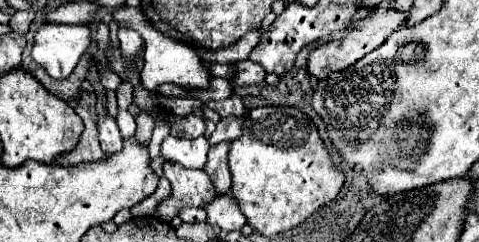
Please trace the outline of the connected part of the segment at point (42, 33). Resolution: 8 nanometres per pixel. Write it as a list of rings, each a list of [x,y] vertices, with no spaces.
[[[45,22],[35,34],[31,56],[37,64],[41,64],[49,72],[49,76],[65,78],[73,72],[89,44],[91,44],[89,26]]]

